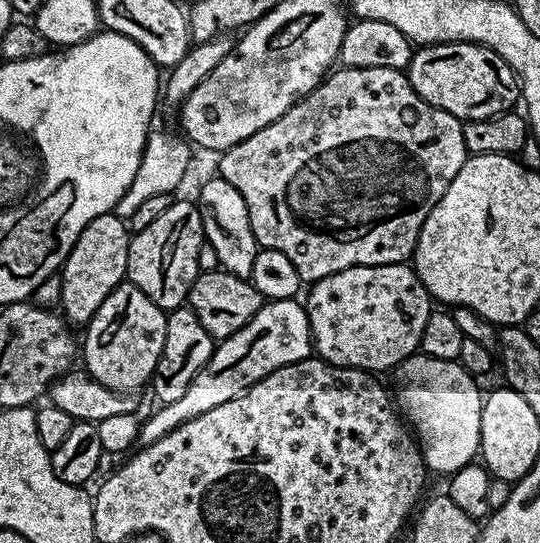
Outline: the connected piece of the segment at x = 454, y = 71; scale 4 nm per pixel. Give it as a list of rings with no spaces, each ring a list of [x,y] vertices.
[[[460,40],[448,44],[427,44],[419,47],[410,59],[408,69],[410,84],[432,106],[440,110],[448,110],[457,120],[467,122],[483,120],[489,116],[498,116],[501,112],[509,112],[520,100],[520,81],[518,75],[508,66],[500,54],[482,44],[472,44],[469,40]]]

